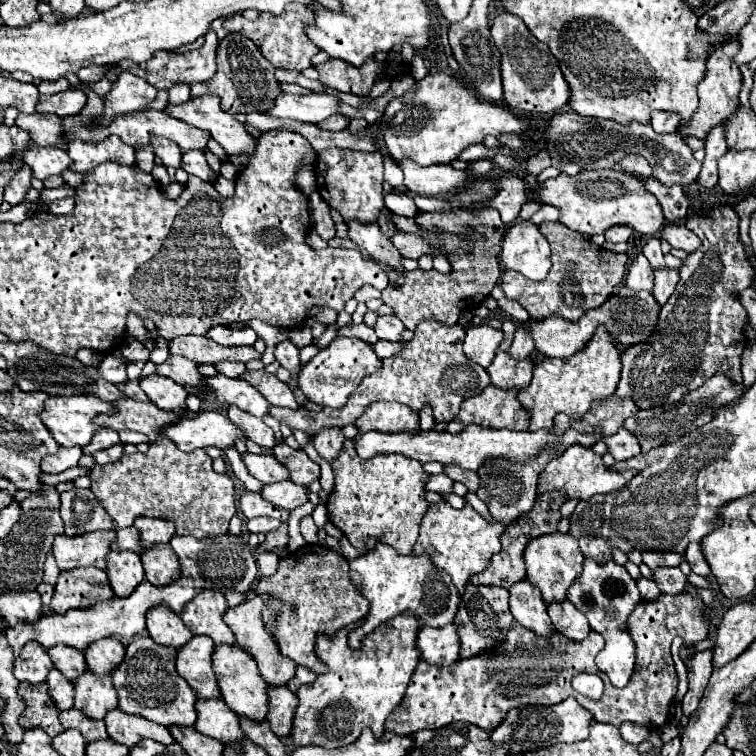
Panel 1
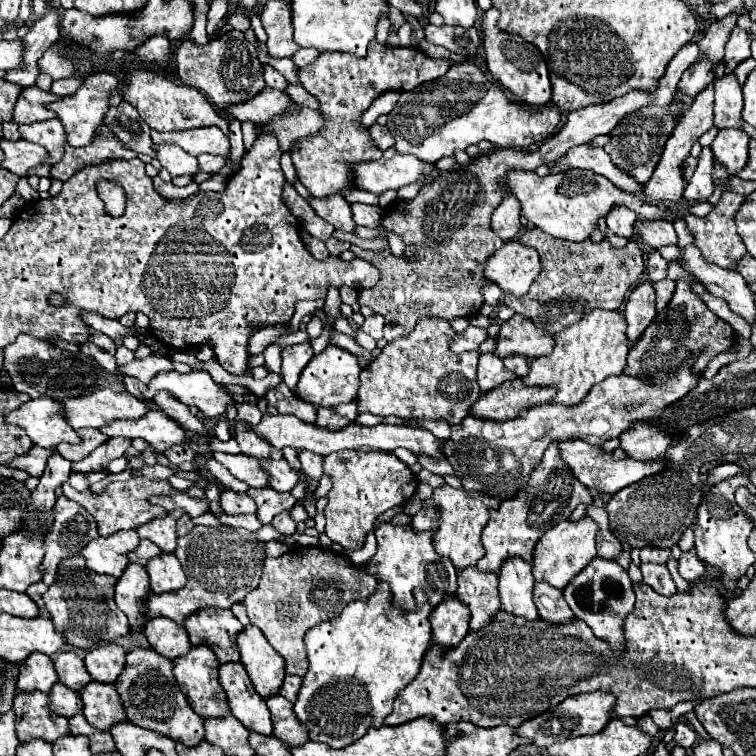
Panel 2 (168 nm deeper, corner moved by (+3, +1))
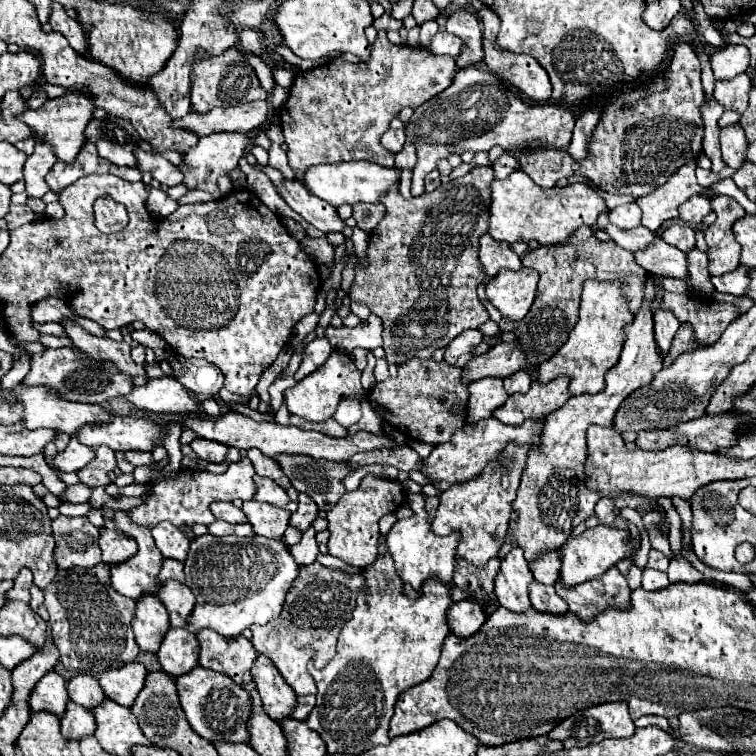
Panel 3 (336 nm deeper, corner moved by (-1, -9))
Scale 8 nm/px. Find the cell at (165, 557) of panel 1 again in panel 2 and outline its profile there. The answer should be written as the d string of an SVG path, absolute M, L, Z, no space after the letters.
M164 553L162 557L150 559L150 563L146 565L146 571L150 575L150 585L154 593L170 593L186 585L186 575L176 555Z

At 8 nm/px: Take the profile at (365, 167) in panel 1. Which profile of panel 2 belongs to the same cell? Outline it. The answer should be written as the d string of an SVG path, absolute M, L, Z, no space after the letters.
M376 39L368 45L366 57L352 57L350 53L320 53L316 61L298 69L300 85L318 99L318 111L324 117L324 127L316 135L300 137L292 143L292 163L300 183L314 197L330 197L334 193L352 191L352 179L346 161L380 159L382 151L370 141L370 133L360 125L362 113L376 97L386 91L412 91L424 81L434 81L450 69L450 59L434 59L414 47L380 45Z

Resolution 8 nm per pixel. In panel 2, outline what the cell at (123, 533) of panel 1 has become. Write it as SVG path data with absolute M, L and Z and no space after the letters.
M142 539L138 549L134 553L130 553L130 561L138 563L138 565L146 565L152 557L158 557L158 555L162 555L162 549L158 545L154 545L152 541Z

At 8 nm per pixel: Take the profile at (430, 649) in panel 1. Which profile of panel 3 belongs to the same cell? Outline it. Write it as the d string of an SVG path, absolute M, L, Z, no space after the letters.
M464 599L450 605L446 613L446 621L452 635L458 635L460 639L468 639L482 627L482 623L486 621L486 615L478 601Z

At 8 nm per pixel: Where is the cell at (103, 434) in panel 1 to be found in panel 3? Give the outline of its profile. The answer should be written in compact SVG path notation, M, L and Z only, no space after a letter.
M76 437L70 439L68 447L54 457L54 465L60 471L80 471L94 459L94 449L78 443Z

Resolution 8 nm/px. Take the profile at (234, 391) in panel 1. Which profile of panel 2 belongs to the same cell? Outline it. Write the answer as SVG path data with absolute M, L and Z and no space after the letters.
M168 371L156 373L144 391L144 399L152 401L156 393L166 391L184 405L198 407L206 417L220 417L234 401L212 381L204 371L190 371L186 375Z

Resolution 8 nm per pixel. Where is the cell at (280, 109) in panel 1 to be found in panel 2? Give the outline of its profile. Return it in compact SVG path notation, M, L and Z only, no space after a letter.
M264 87L262 93L258 93L250 101L244 101L238 105L228 105L226 109L222 109L222 113L228 119L254 121L254 123L262 125L262 123L268 123L272 117L276 117L278 113L282 113L290 105L292 105L292 101L288 99L288 95L284 91Z

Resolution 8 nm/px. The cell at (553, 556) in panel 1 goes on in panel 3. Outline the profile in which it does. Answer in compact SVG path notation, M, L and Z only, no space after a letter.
M596 525L592 529L586 529L578 537L570 537L568 543L558 549L558 553L560 553L560 563L562 563L560 573L558 573L558 583L562 587L574 587L578 583L600 577L606 569L616 565L616 561L630 559L632 547L630 547L630 535L626 531L618 531L606 525Z

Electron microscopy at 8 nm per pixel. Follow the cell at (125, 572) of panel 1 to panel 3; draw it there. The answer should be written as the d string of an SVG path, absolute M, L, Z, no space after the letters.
M142 595L142 599L136 601L132 629L140 651L150 651L150 653L158 651L162 637L170 629L168 611L158 595Z

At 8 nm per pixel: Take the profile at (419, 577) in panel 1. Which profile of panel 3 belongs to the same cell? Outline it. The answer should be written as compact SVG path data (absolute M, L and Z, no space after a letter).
M412 493L408 495L408 505L414 509L414 517L410 519L400 519L392 525L392 529L386 533L386 547L390 557L394 559L398 577L404 583L410 583L414 589L420 589L422 583L430 577L438 577L444 585L452 585L454 577L454 563L456 563L456 545L460 541L458 533L450 533L446 537L438 537L430 531L430 521L426 519L424 511L424 497L422 493Z

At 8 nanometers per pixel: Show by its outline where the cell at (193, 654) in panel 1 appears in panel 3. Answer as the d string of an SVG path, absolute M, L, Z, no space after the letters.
M196 665L192 671L176 677L176 687L186 719L200 737L208 741L248 741L246 721L250 715L250 697L228 675Z

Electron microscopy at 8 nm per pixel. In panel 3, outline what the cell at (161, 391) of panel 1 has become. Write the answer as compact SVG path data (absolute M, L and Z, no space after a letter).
M198 437L190 443L190 447L200 459L210 461L210 463L222 463L226 459L226 453L228 453L226 445L214 443L214 441L208 441L208 439L198 439Z

